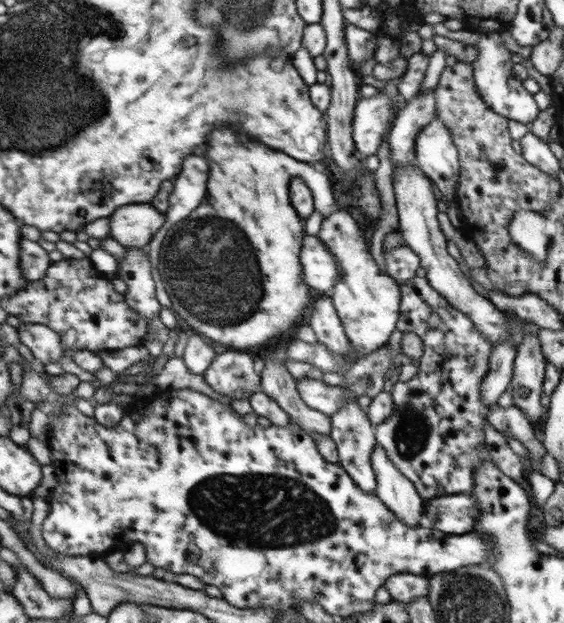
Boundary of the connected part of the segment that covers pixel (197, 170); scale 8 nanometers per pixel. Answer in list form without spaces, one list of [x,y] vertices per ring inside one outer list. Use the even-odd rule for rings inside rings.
[[[193,155],[193,157],[189,157],[187,161],[185,161],[185,169],[183,169],[183,173],[179,175],[179,179],[177,179],[177,189],[175,189],[175,193],[173,193],[173,199],[171,199],[171,209],[169,209],[167,213],[167,223],[165,224],[165,228],[155,237],[153,237],[153,241],[149,244],[149,249],[151,251],[151,259],[153,259],[153,273],[155,273],[155,281],[157,281],[157,297],[159,297],[159,303],[171,310],[171,312],[175,312],[173,309],[173,303],[168,293],[165,292],[165,288],[161,281],[161,273],[159,273],[159,263],[160,257],[162,253],[162,248],[166,238],[169,235],[169,231],[177,225],[177,223],[181,223],[181,221],[187,219],[193,211],[197,211],[201,205],[203,205],[203,201],[209,197],[209,175],[211,175],[211,163],[205,159],[205,157],[199,157],[199,155]]]

